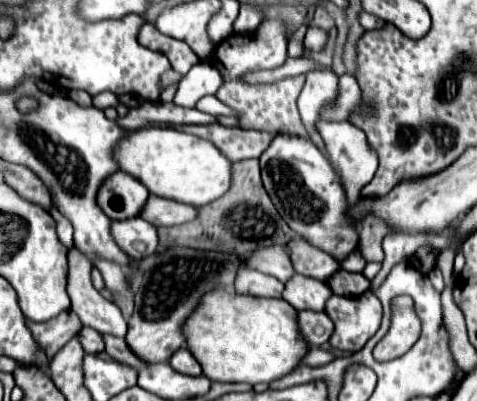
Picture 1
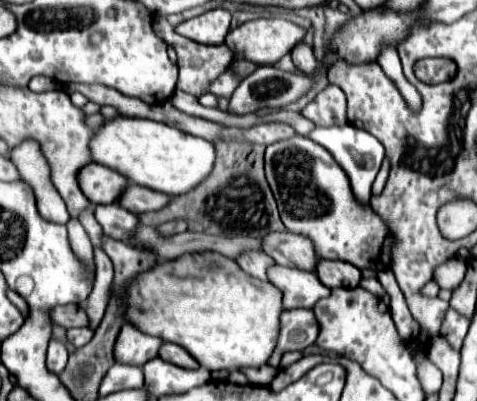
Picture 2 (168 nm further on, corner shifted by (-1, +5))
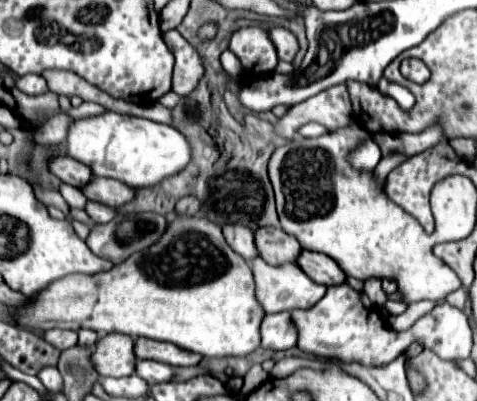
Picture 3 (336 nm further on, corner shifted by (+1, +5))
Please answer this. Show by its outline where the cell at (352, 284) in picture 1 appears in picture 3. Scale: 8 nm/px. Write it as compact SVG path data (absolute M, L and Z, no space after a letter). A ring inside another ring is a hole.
M303 252L297 258L297 266L317 284L323 286L335 286L335 284L343 284L345 282L345 274L343 270L337 266L337 262L333 262L329 256L323 256L319 252Z

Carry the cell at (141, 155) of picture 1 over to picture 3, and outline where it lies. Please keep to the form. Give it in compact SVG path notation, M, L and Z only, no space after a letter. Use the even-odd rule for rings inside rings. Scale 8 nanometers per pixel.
M103 112L99 116L73 120L65 142L67 156L89 166L93 176L115 178L131 188L153 186L163 178L181 172L191 160L189 142L173 126L117 112Z

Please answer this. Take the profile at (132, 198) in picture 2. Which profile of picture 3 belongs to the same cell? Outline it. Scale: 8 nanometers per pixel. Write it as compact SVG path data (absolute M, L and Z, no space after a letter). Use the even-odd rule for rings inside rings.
M97 176L93 178L93 182L83 186L81 190L89 200L101 202L111 208L117 208L117 206L133 200L133 196L135 196L135 190L125 186L123 182L111 180L111 178L97 178Z

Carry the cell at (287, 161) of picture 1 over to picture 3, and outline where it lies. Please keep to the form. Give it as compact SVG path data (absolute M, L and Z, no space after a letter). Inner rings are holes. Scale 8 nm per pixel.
M351 122L351 126L323 134L319 138L309 140L297 136L289 144L273 152L269 160L269 178L275 188L281 228L287 234L295 236L303 250L321 252L333 258L347 276L353 276L363 282L369 278L393 280L405 304L419 300L445 300L447 294L461 288L461 280L443 260L435 258L433 254L433 246L437 244L435 238L423 232L423 228L415 218L411 218L403 208L391 202L387 194L383 194L383 186L377 184L373 172L359 174L359 170L351 170L347 154L355 150L355 146L363 140L367 140L367 130L363 130L363 126L359 126L357 122Z

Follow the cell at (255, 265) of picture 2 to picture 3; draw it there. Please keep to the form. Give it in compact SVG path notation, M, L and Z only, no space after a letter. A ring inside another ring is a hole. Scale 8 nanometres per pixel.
M237 224L223 226L223 236L225 236L227 244L229 244L237 254L241 254L247 262L251 262L253 258L257 258L255 238L253 238L253 232L247 230L247 226L237 226Z

